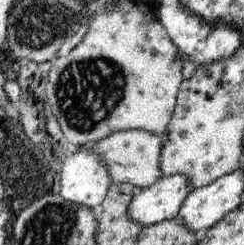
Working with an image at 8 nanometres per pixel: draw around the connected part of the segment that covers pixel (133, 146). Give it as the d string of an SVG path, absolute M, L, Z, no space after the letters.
M133 129L128 131L117 131L109 137L98 140L96 143L89 143L87 145L78 145L71 147L71 149L81 149L85 147L92 147L96 149L106 165L108 165L108 175L114 185L117 183L128 183L135 187L135 189L143 189L153 185L161 176L163 170L161 166L161 155L164 153L164 145L169 140L169 135L165 133L151 133L145 129Z

